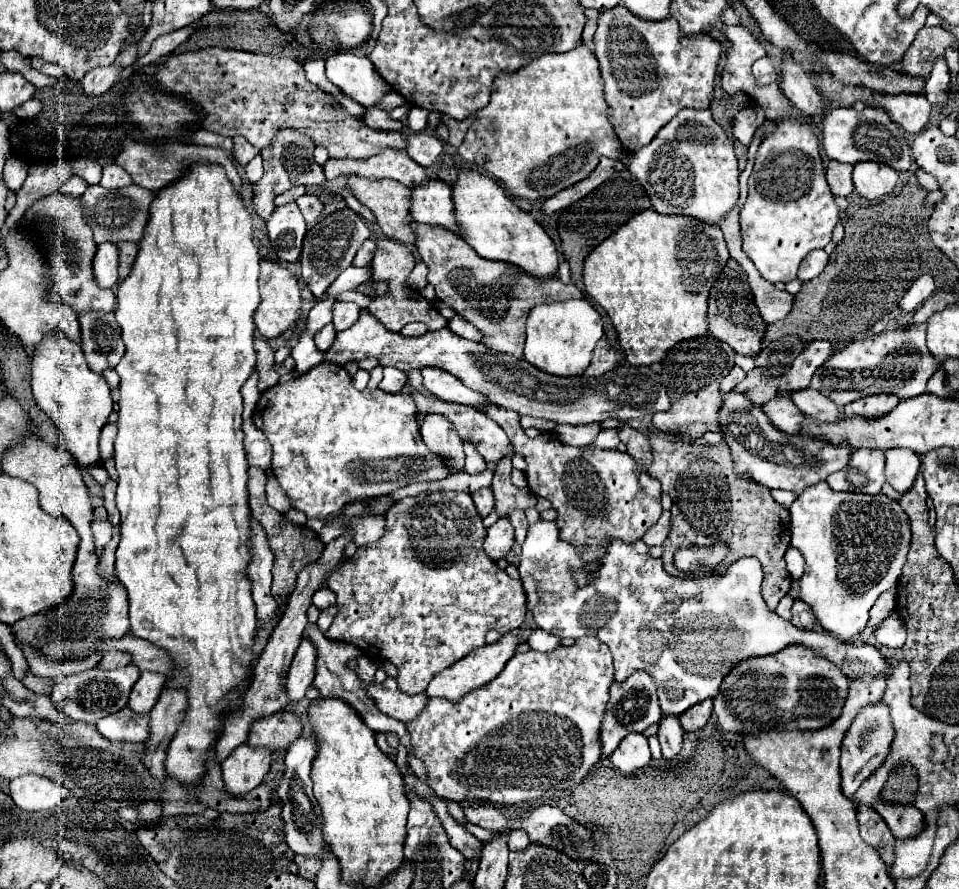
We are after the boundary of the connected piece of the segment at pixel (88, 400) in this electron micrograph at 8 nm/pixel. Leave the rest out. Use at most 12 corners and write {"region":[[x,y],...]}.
{"region":[[44,337],[32,393],[82,467],[114,401],[78,343]]}

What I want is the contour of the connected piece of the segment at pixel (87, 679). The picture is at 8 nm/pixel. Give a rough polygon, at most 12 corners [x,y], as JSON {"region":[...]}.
{"region":[[134,665],[66,675],[54,705],[96,723],[126,707]]}

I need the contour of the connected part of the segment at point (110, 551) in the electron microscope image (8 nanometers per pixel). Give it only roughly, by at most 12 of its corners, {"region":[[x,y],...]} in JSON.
{"region":[[118,537],[108,541],[98,561],[98,573],[114,581],[114,551]]}

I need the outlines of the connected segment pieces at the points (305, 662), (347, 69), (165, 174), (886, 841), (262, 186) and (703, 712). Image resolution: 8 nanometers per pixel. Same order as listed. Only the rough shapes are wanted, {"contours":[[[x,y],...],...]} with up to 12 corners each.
{"contours":[[[302,637],[286,691],[300,701],[316,675],[316,647]],[[334,53],[326,77],[370,107],[390,85],[368,57]],[[126,139],[116,163],[134,185],[160,191],[194,163],[226,171],[236,193],[242,177],[220,147]],[[858,809],[862,839],[892,867],[896,839],[874,809]],[[288,127],[262,149],[264,175],[254,183],[262,219],[280,193],[326,183],[314,141]],[[712,699],[680,715],[684,731],[698,731],[712,715]]]}

